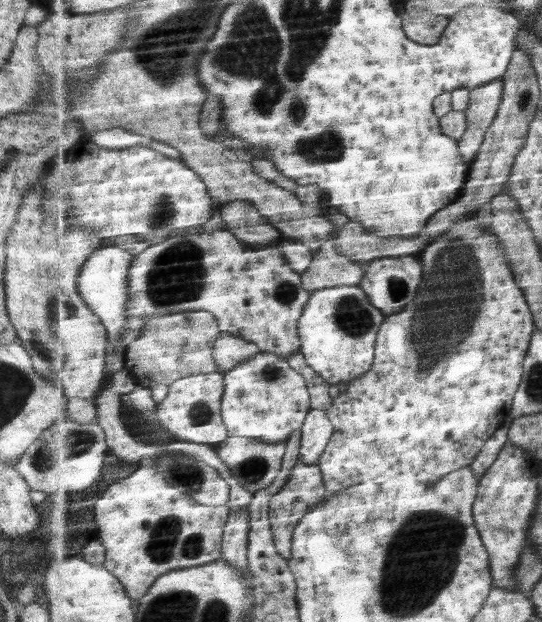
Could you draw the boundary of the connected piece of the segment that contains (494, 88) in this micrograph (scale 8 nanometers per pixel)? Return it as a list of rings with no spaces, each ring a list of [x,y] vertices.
[[[505,79],[476,87],[472,90],[472,101],[467,109],[469,127],[459,140],[461,155],[465,161],[473,163],[481,151],[489,128],[499,115],[505,96]]]

